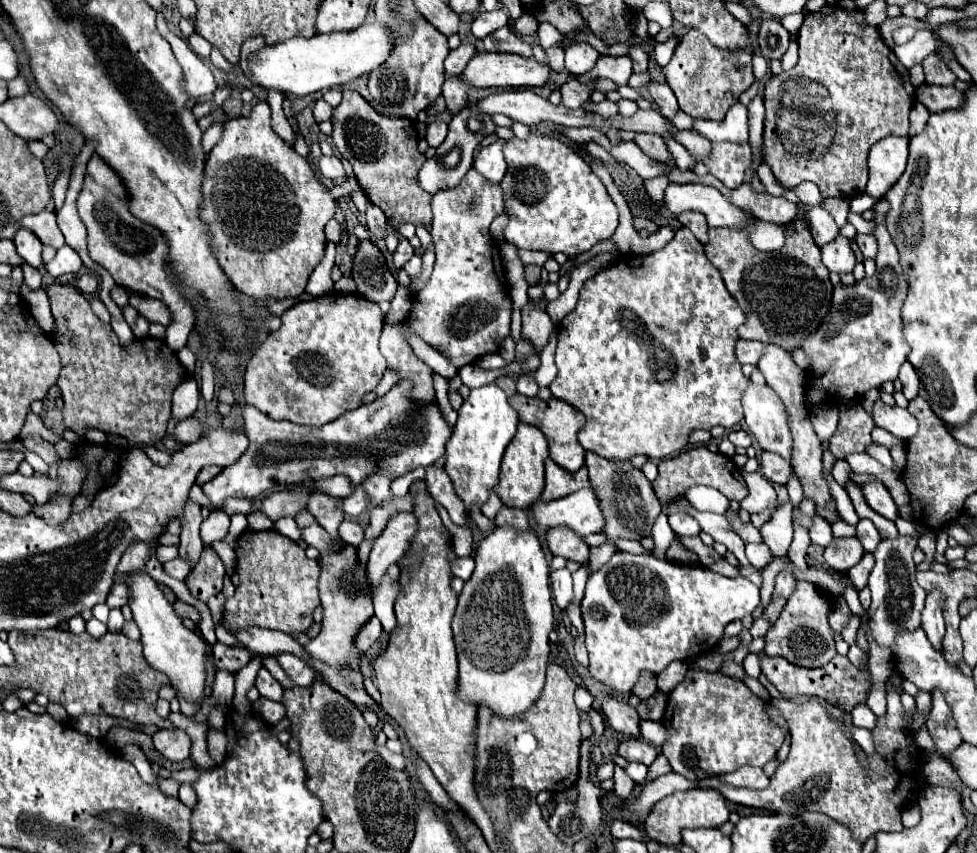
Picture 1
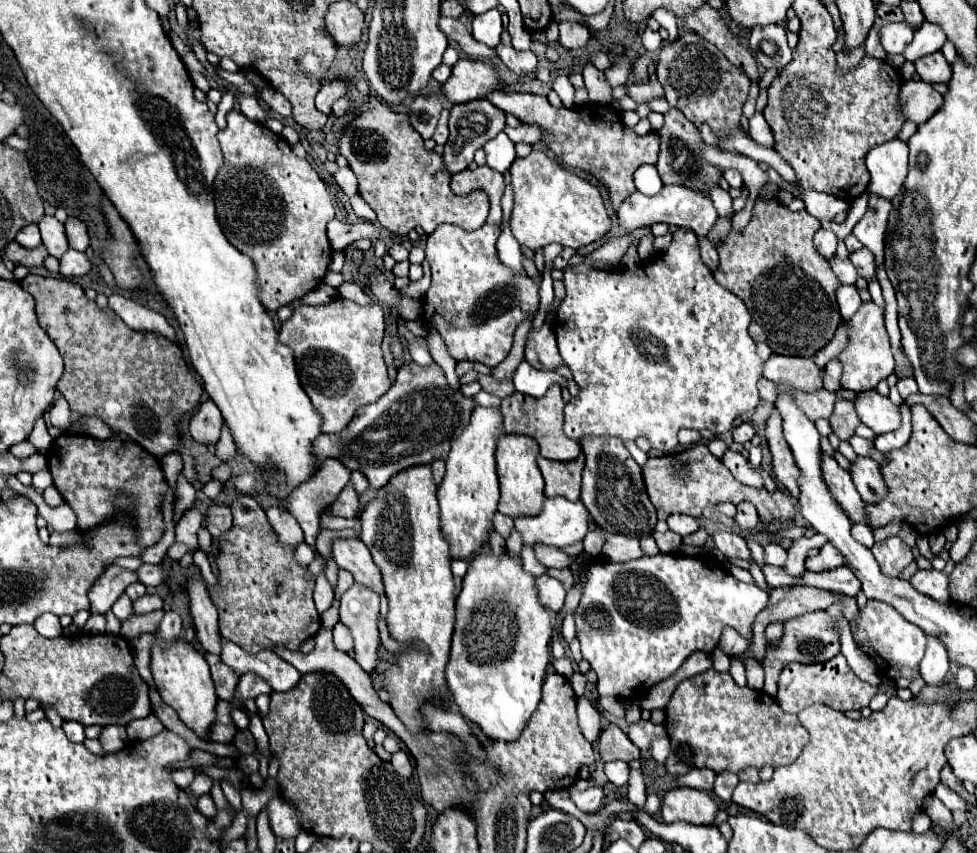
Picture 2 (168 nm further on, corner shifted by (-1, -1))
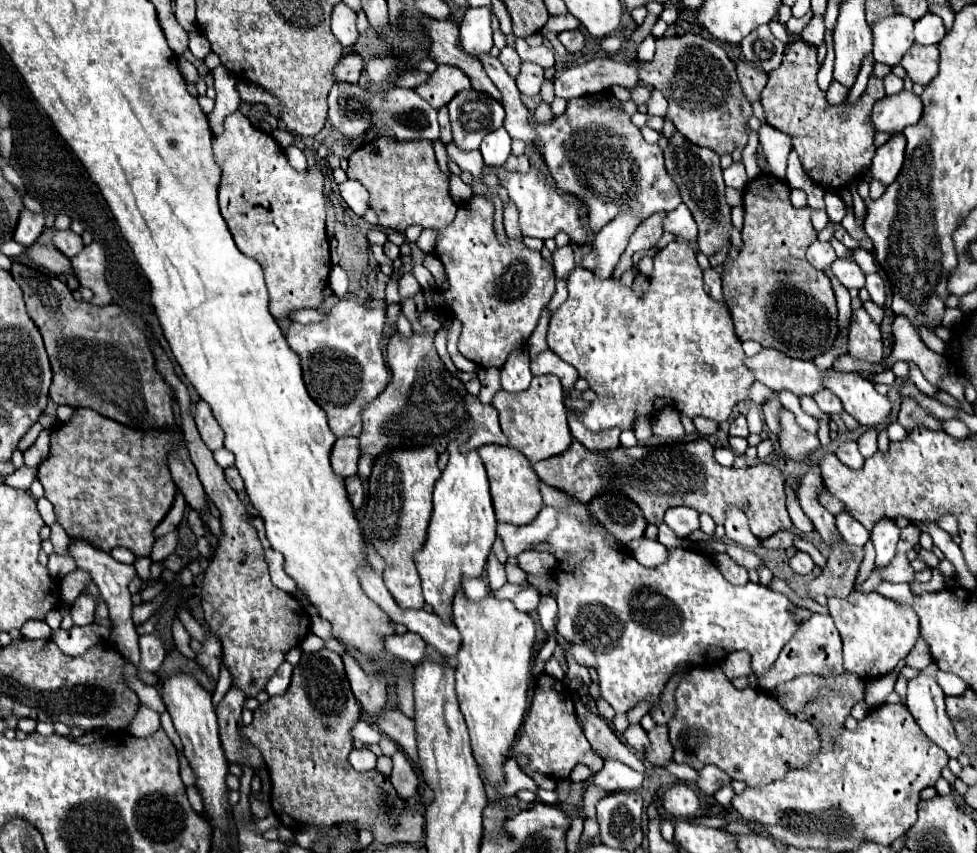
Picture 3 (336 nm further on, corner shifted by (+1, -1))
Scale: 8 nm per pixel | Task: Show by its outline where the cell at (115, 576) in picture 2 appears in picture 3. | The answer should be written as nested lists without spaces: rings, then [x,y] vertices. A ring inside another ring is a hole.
[[[80,594],[76,598],[76,602],[72,604],[72,620],[74,626],[88,626],[94,622],[94,608],[96,608],[96,600],[92,596],[84,596]]]

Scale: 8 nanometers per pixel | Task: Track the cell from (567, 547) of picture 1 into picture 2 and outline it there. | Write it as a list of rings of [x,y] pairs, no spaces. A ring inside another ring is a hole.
[[[536,544],[536,558],[542,560],[544,566],[548,568],[570,568],[572,564],[572,556],[568,556],[564,550],[556,548],[556,546],[546,546],[546,544]]]

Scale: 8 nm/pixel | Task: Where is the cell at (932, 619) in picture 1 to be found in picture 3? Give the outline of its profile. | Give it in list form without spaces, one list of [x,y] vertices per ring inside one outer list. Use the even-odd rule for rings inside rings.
[[[930,664],[916,680],[908,680],[906,708],[912,712],[916,724],[924,730],[924,734],[942,750],[946,750],[950,758],[956,758],[960,754],[960,742],[946,714],[946,696],[934,680],[936,670],[936,664]]]

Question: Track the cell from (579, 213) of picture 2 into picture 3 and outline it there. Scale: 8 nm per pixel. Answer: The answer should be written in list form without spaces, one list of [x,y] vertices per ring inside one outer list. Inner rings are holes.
[[[494,166],[492,170],[496,172],[498,182],[508,190],[510,198],[518,206],[518,210],[520,210],[520,230],[526,236],[546,240],[546,238],[554,238],[558,232],[566,232],[572,238],[572,242],[576,242],[576,244],[582,244],[586,240],[588,230],[582,224],[578,204],[572,204],[572,198],[568,198],[566,194],[562,194],[560,190],[550,186],[546,182],[544,174],[536,166],[530,166],[530,170],[526,174],[508,172],[504,166]]]

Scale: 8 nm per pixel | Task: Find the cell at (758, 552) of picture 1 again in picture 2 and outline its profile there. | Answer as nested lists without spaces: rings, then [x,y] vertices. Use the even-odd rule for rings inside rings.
[[[774,542],[764,546],[764,562],[770,566],[784,566],[786,562],[786,550]]]

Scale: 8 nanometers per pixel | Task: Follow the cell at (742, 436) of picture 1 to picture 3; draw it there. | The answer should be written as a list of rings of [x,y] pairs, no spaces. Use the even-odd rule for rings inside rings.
[[[738,416],[732,424],[730,424],[730,436],[742,436],[746,438],[748,436],[748,424],[746,424],[746,416]]]

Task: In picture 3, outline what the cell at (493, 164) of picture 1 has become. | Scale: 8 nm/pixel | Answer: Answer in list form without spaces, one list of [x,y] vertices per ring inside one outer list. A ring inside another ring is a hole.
[[[498,128],[484,136],[480,144],[480,152],[488,166],[502,166],[510,156],[510,136],[506,128]]]

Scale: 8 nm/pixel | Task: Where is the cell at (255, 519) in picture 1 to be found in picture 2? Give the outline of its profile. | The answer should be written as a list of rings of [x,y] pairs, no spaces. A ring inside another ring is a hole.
[[[274,506],[274,508],[266,510],[266,516],[268,516],[268,522],[272,524],[274,532],[278,532],[278,538],[284,544],[298,546],[304,540],[302,530],[298,528],[298,522],[294,520],[294,516],[290,516],[290,512],[282,512],[282,508]]]

